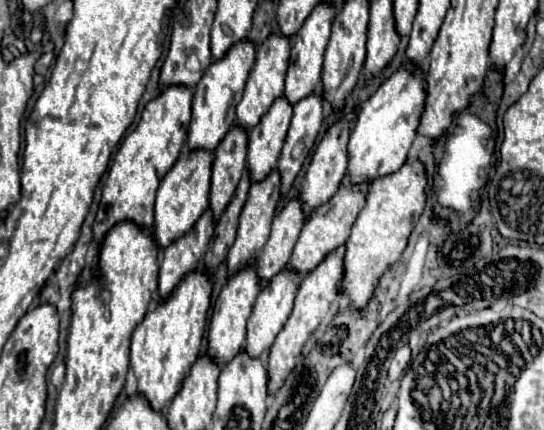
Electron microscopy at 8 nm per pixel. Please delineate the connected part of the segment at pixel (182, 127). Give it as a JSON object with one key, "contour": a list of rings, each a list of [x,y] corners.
{"contour":[[[169,86],[157,98],[153,98],[141,116],[139,126],[119,146],[107,182],[103,186],[103,198],[93,222],[93,246],[99,250],[105,234],[123,220],[149,228],[153,224],[155,192],[163,176],[173,168],[183,152],[183,138],[187,138],[187,122],[191,120],[191,90],[185,86]]]}

